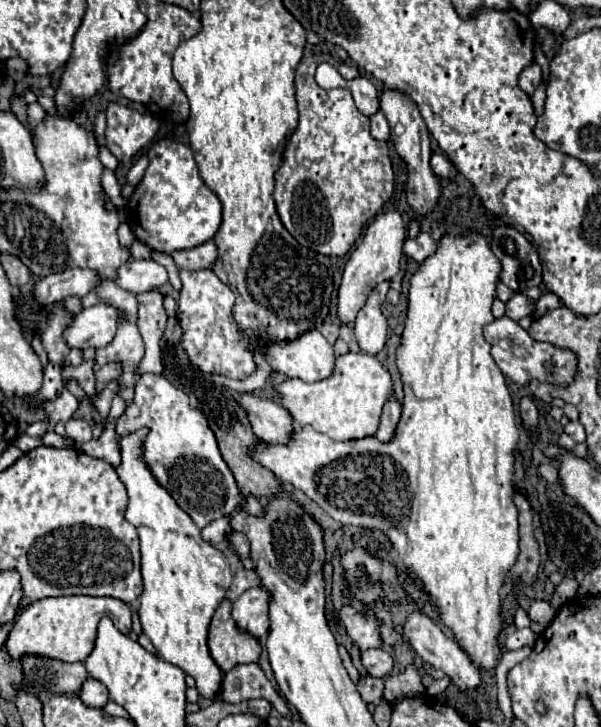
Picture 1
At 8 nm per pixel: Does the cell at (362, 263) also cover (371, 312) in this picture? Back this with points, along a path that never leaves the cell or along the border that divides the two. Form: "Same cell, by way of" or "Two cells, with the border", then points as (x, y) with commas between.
Two cells, with the border (354, 325), (357, 314), (365, 305), (365, 302), (367, 301), (369, 294), (379, 284), (381, 284), (381, 282), (390, 281)

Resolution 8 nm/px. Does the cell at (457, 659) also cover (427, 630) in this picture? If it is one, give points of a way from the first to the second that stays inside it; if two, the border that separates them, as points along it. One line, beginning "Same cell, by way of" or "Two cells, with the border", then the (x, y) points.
Same cell, by way of (431, 644)

